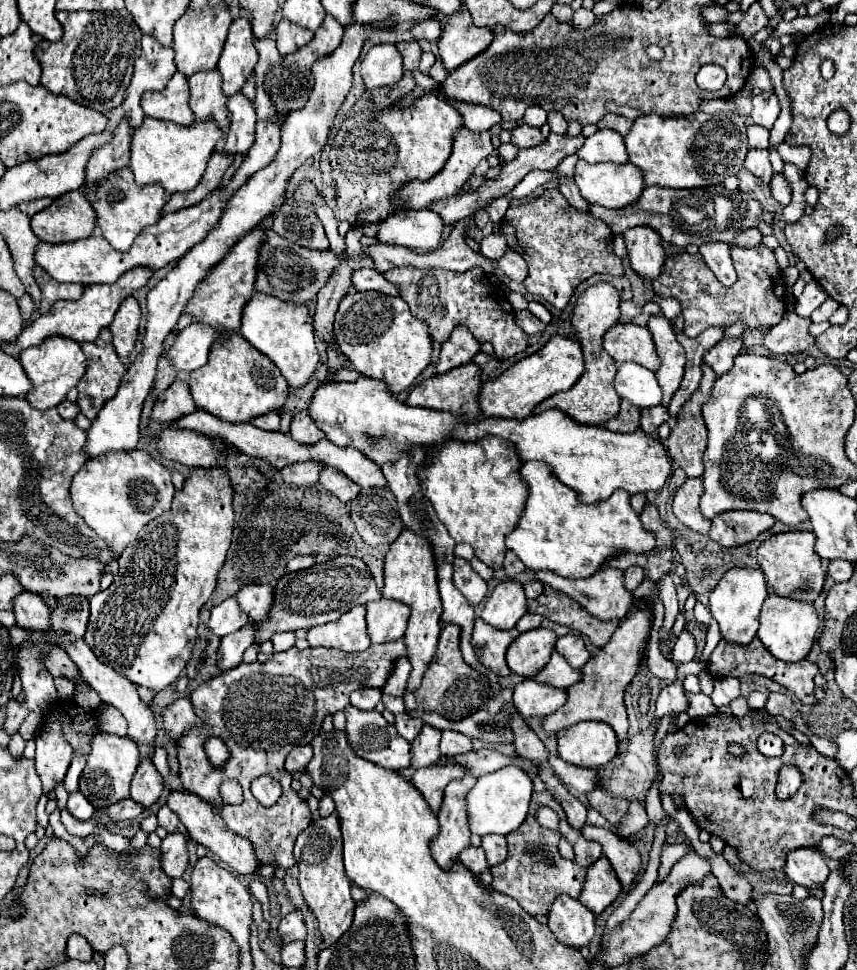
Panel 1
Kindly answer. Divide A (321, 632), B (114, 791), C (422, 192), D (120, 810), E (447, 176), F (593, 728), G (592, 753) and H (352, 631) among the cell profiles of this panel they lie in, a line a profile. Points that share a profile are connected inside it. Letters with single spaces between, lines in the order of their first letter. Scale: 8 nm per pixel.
A H
B
C E
D
F G

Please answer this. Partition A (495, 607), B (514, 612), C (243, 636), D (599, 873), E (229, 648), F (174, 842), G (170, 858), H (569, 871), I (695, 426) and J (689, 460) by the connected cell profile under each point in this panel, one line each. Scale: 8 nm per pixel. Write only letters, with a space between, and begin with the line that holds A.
A B
C E
D
F G
H
I J

